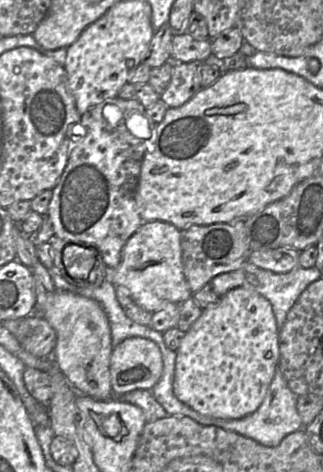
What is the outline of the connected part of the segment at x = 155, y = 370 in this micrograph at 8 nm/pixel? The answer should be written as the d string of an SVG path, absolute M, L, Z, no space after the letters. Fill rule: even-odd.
M131 337L112 350L110 379L115 396L123 396L138 389L151 391L162 372L162 353L152 340Z

